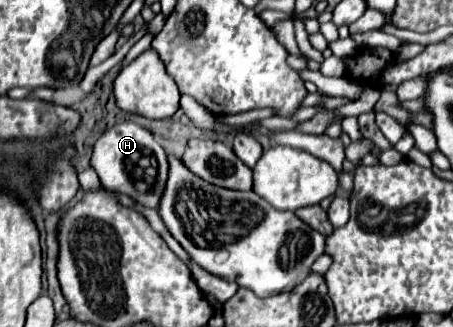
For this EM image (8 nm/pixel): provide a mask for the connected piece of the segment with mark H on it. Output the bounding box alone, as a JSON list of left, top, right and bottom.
[91,123,169,211]

